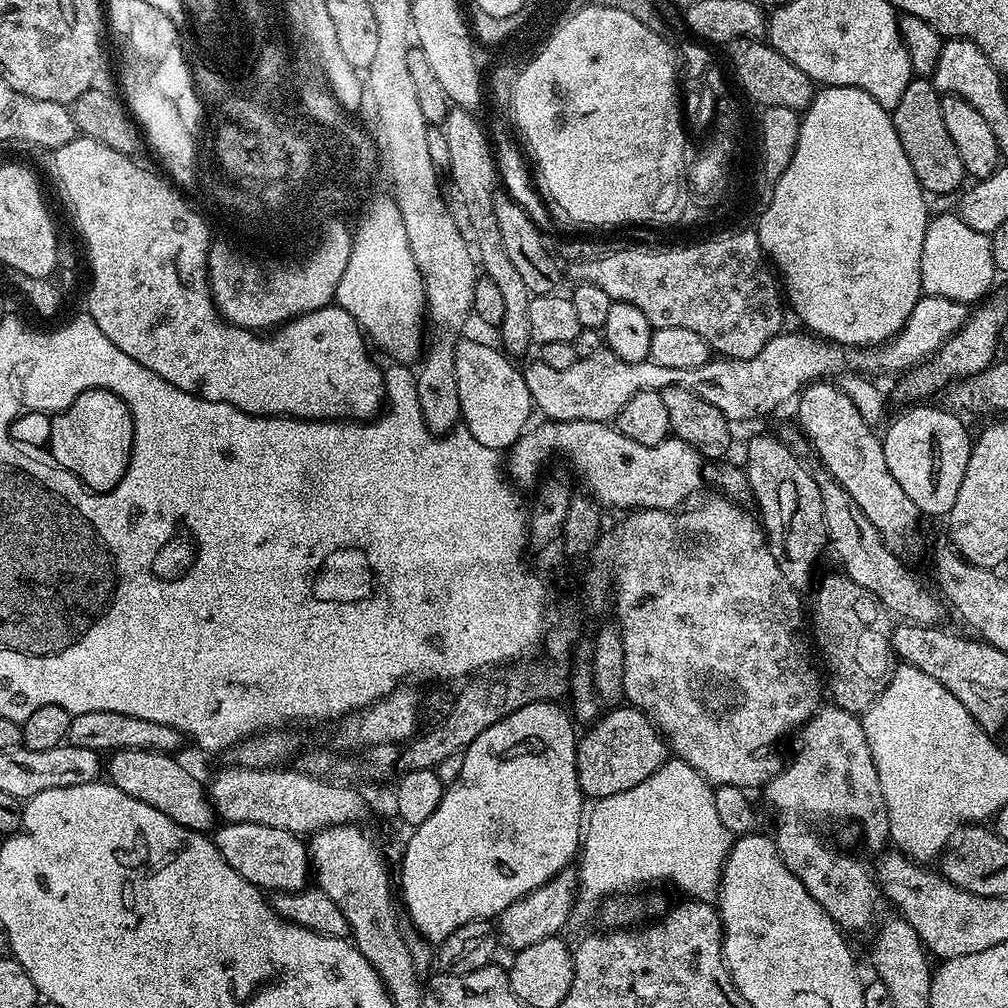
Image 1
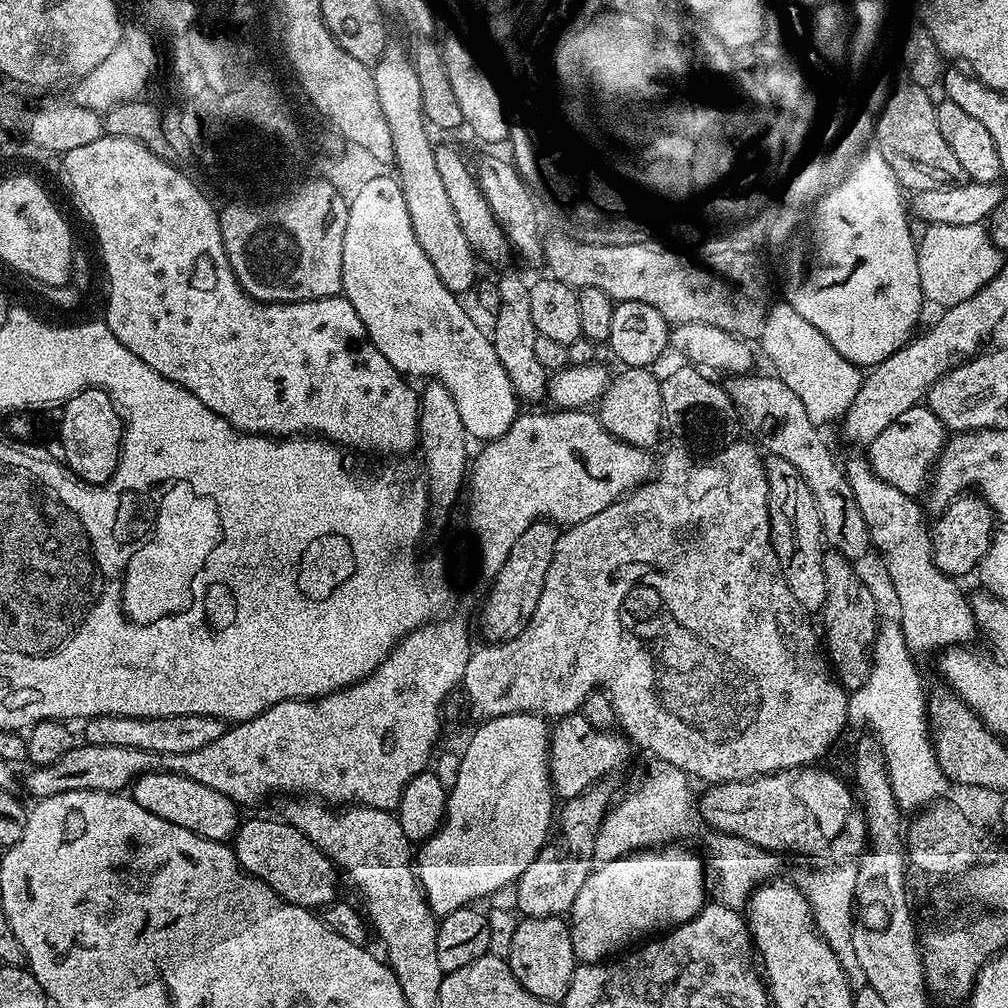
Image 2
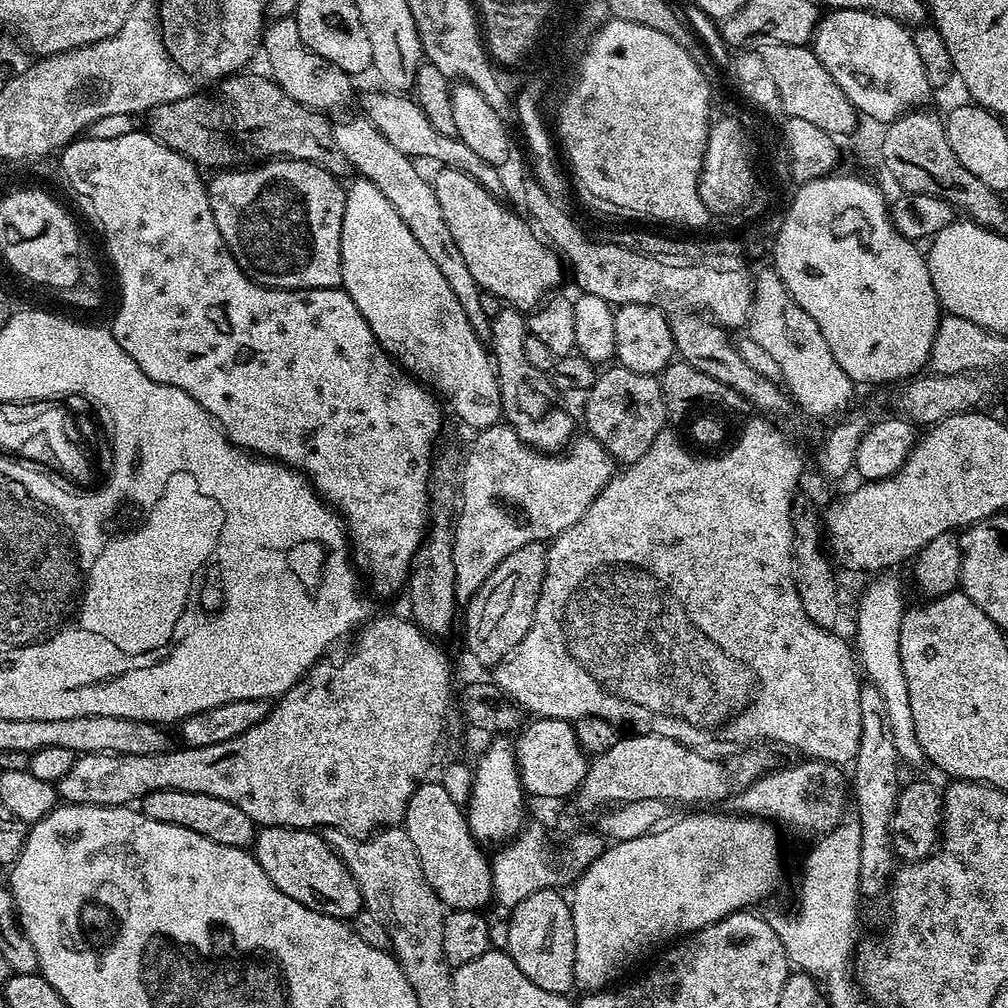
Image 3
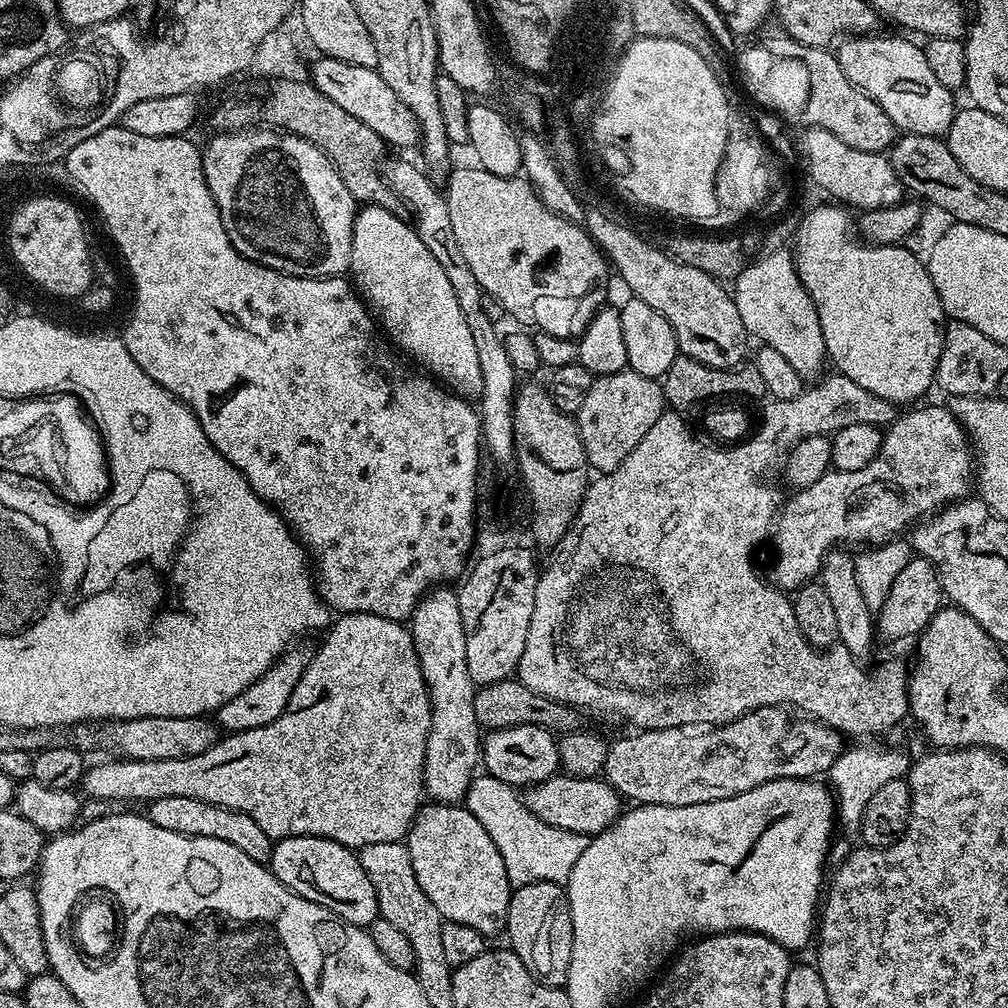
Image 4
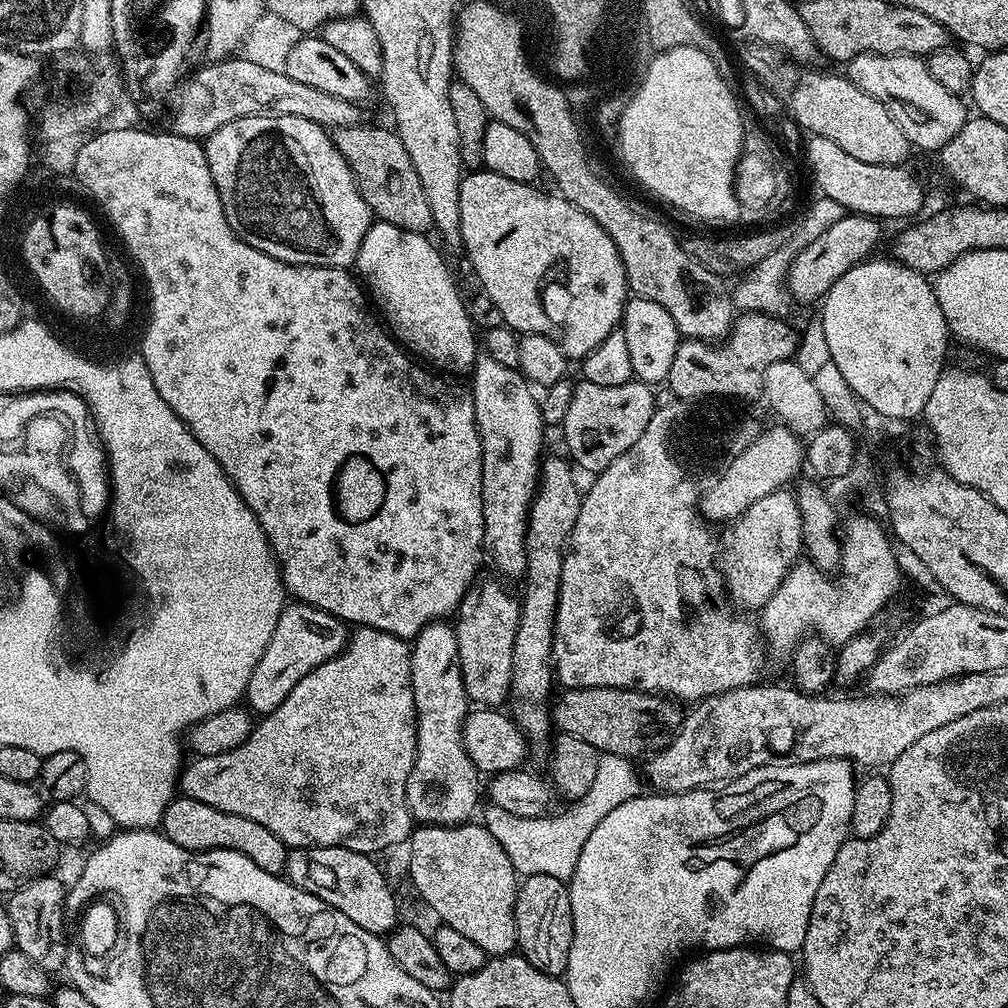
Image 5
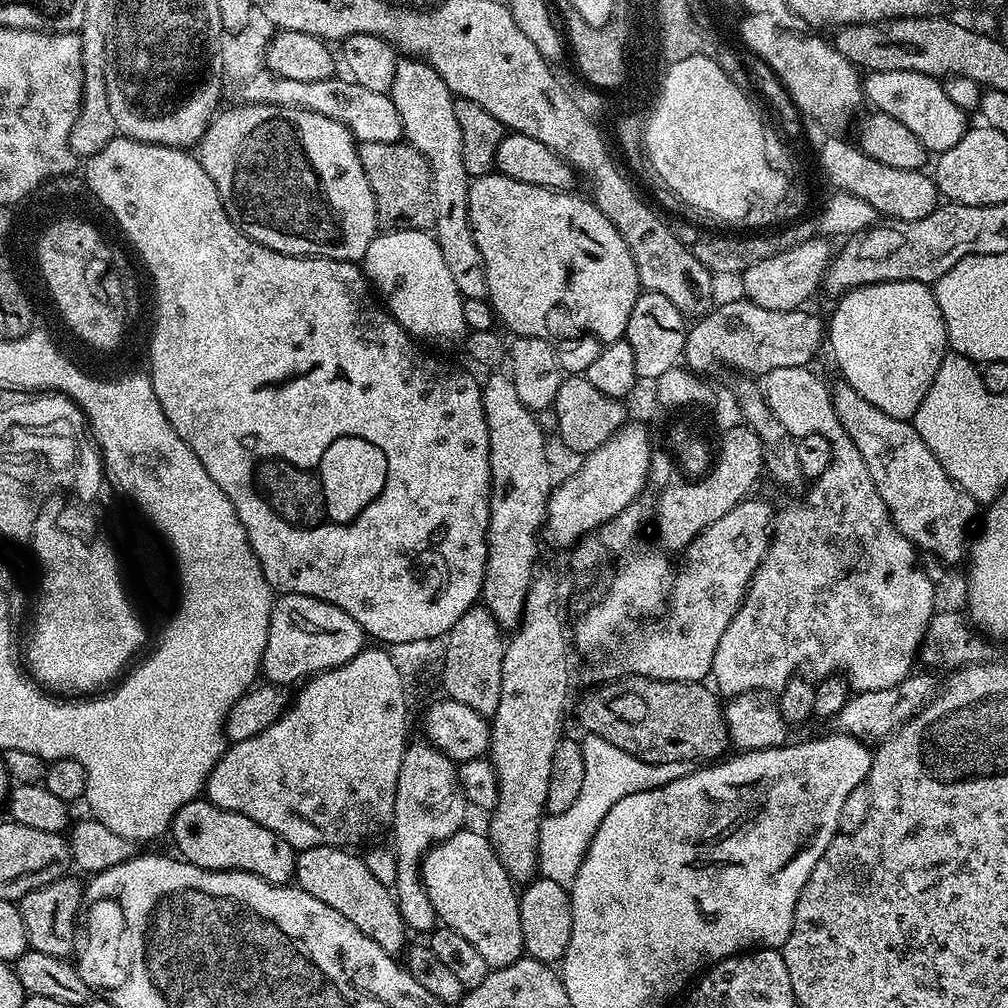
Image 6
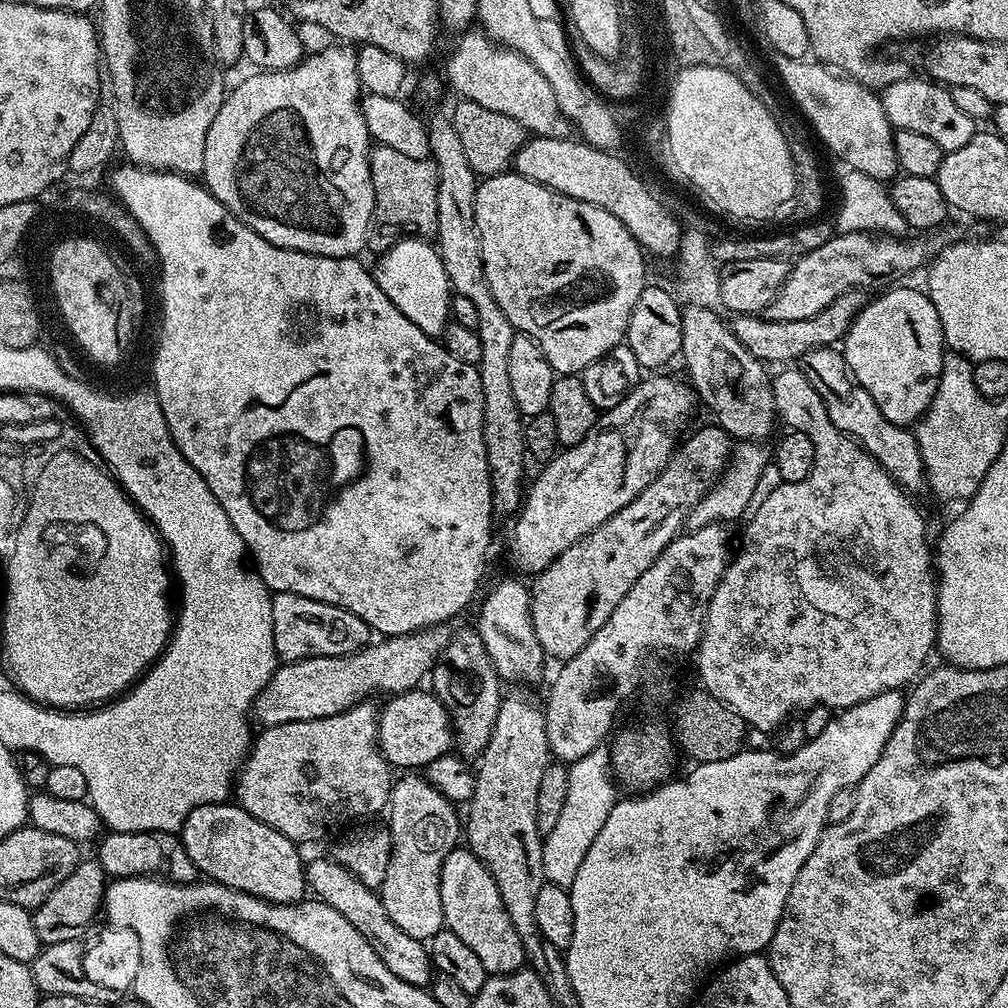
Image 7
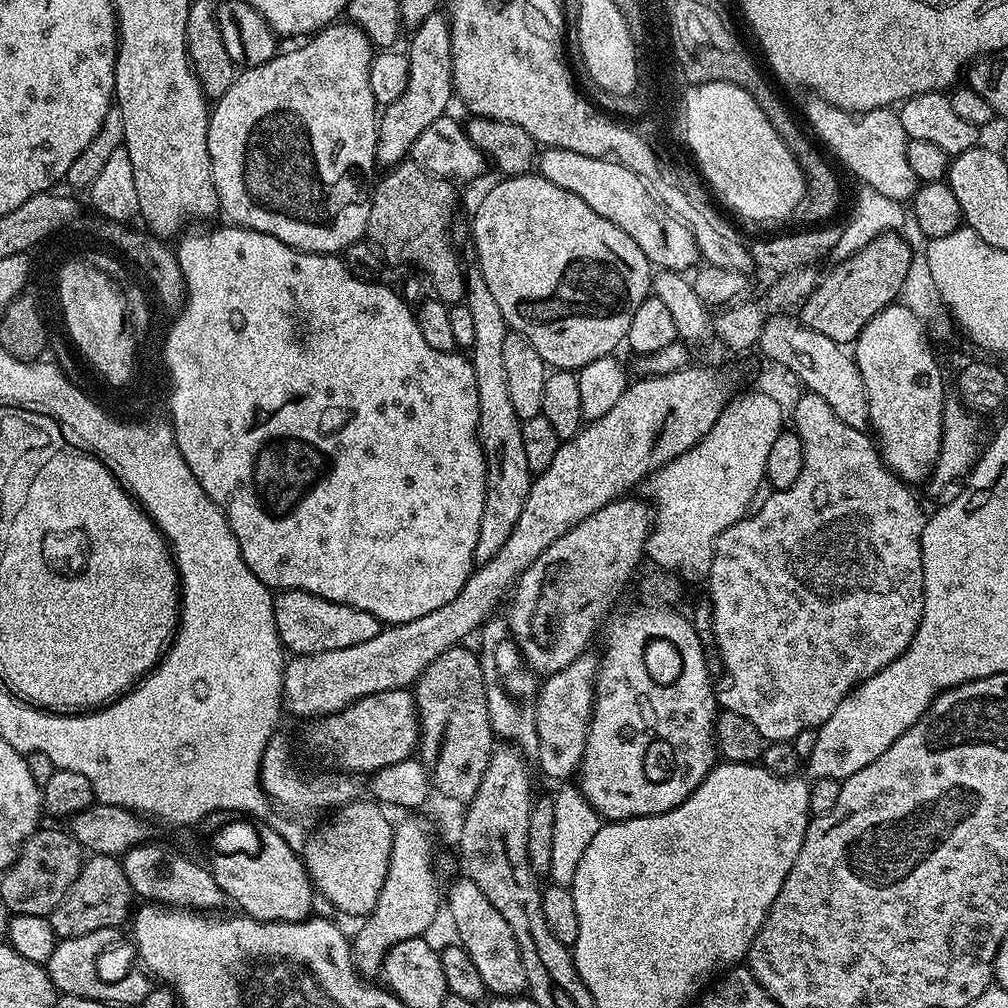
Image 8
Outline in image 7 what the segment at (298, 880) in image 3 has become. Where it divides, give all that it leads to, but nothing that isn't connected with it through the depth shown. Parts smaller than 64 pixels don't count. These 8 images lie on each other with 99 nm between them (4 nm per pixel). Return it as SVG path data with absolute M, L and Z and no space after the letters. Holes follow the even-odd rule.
M335 859L328 860L308 860L306 864L306 884L311 895L324 904L334 906L342 918L355 923L358 934L374 946L374 954L382 958L382 963L390 969L390 974L395 974L397 978L402 978L410 986L428 988L434 979L434 969L432 958L428 955L425 941L416 940L406 930L398 930L394 922L386 914L386 906L382 906L379 891L370 889L356 879L354 873L346 870L341 864L337 864Z

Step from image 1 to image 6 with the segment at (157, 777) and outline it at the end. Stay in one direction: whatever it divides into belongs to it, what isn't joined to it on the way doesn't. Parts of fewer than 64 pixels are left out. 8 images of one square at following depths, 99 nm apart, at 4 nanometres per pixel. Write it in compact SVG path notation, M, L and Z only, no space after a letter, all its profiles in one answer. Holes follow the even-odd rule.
M206 798L186 802L174 814L171 836L176 843L175 851L183 859L208 872L249 872L271 884L288 884L296 874L298 852L286 838L266 830L266 826L258 826L246 814L222 810Z

